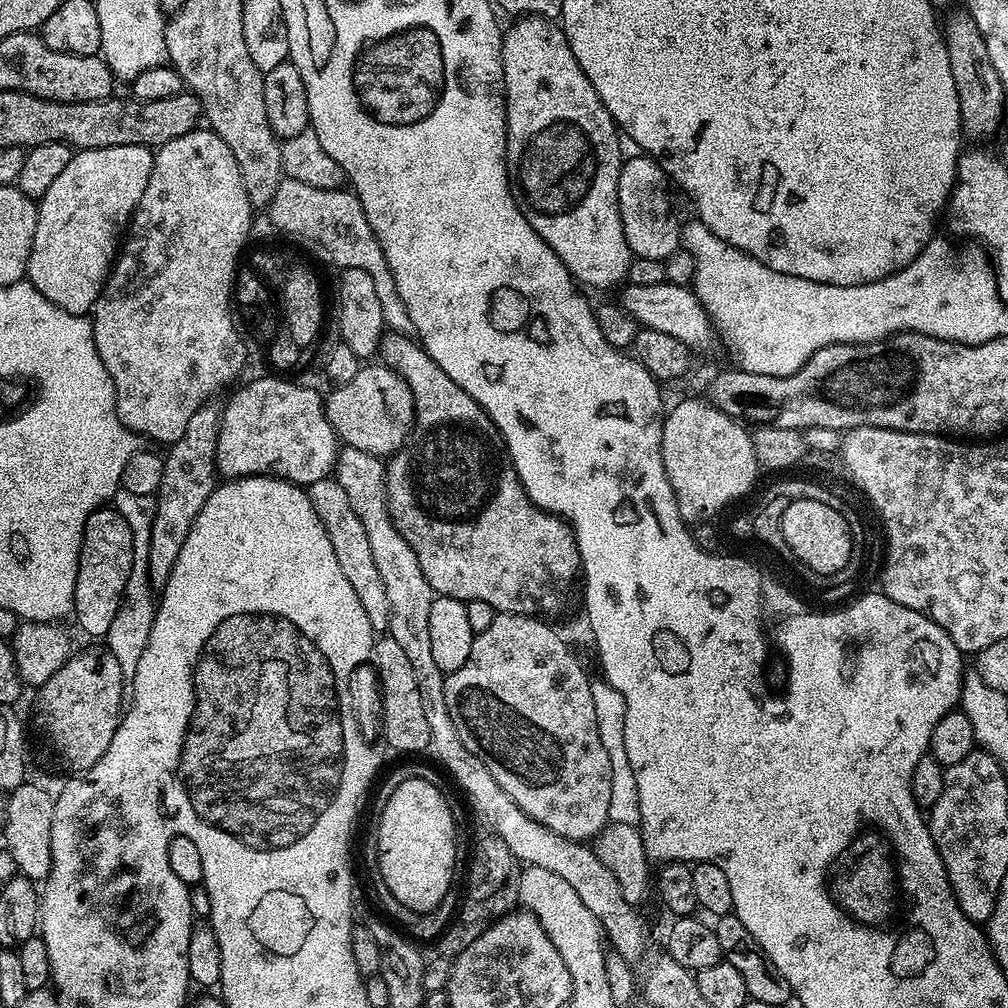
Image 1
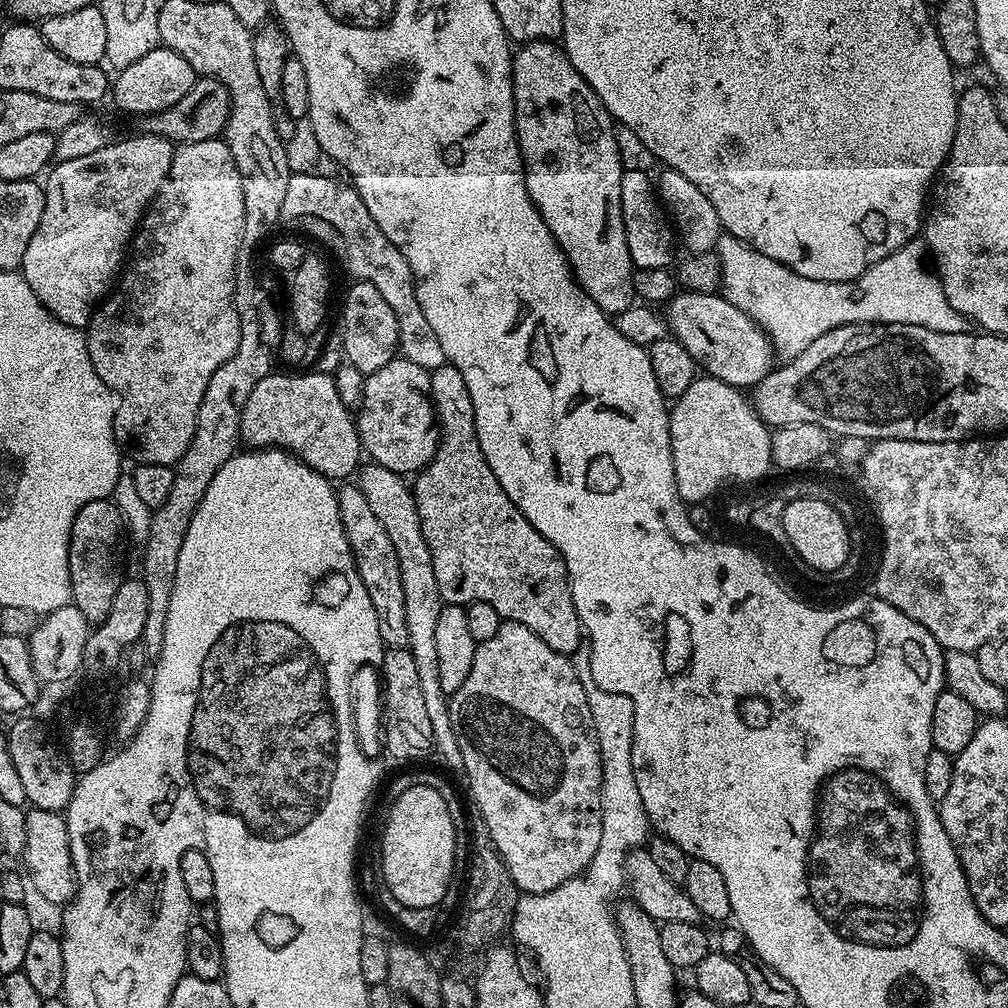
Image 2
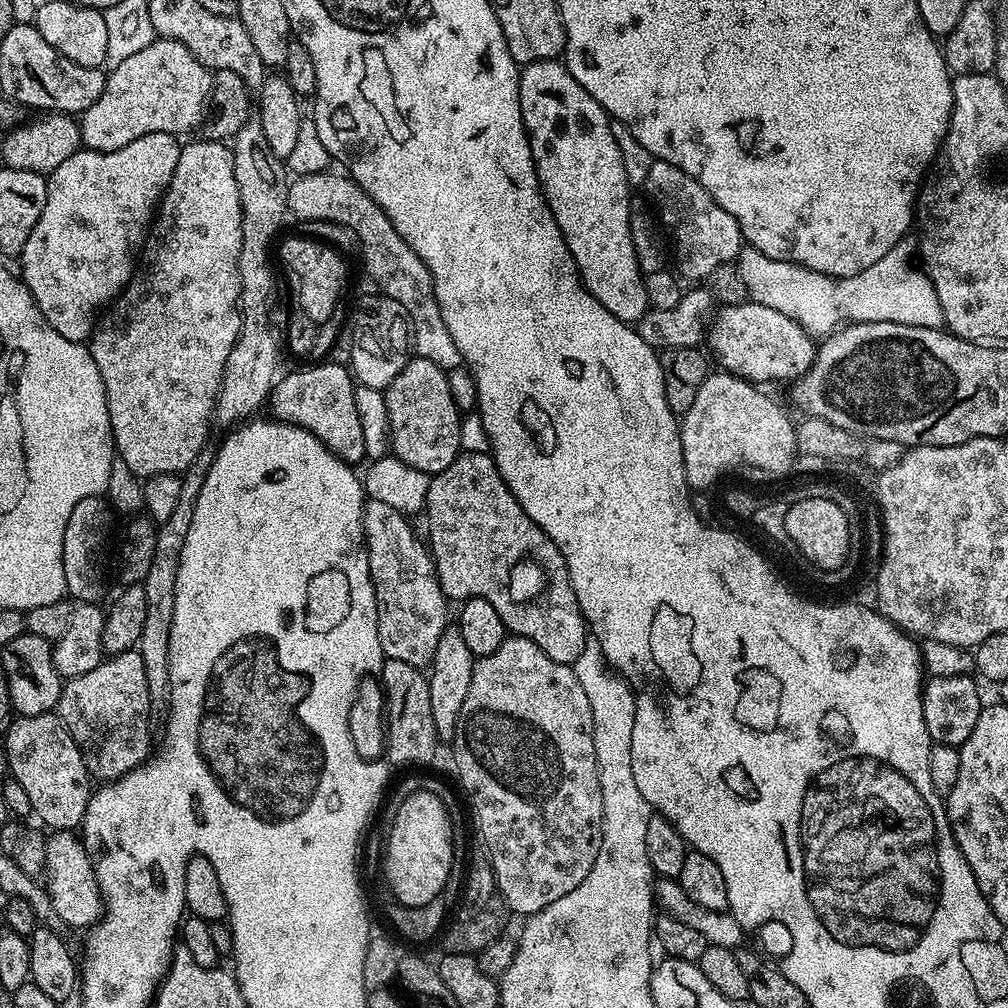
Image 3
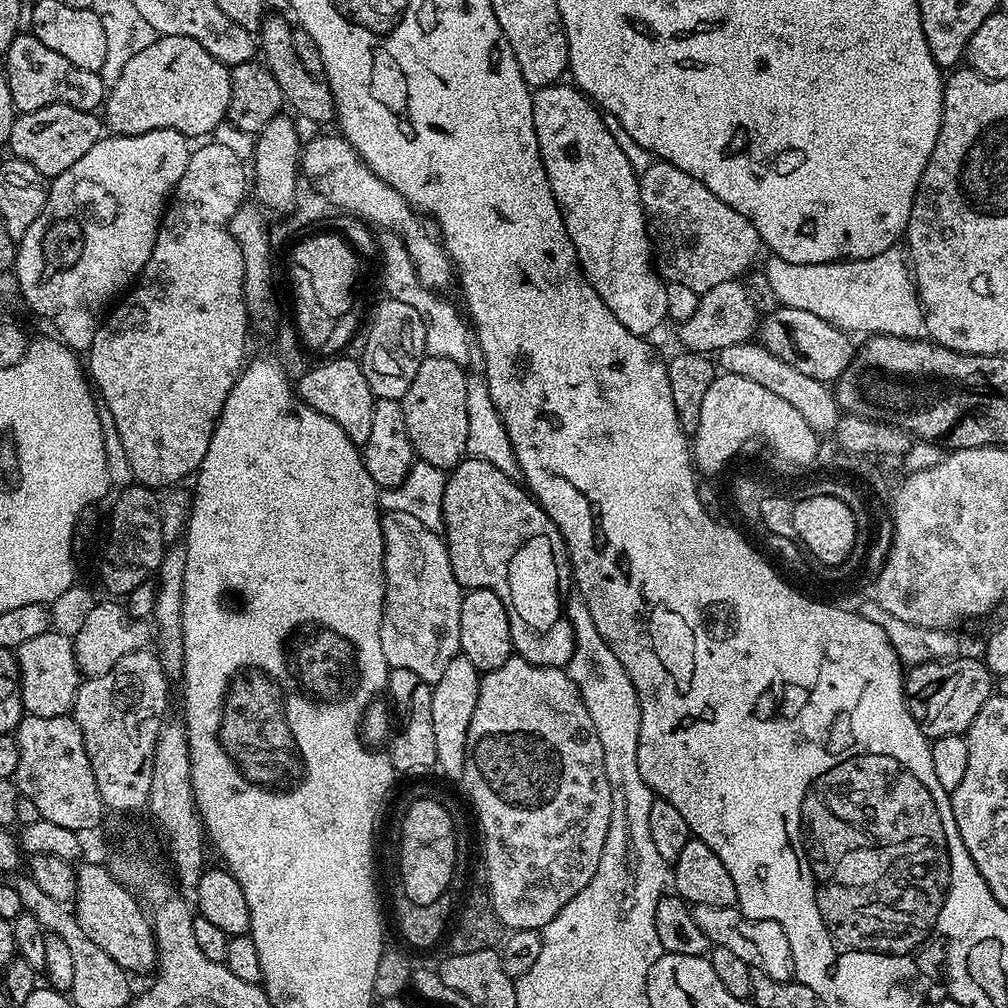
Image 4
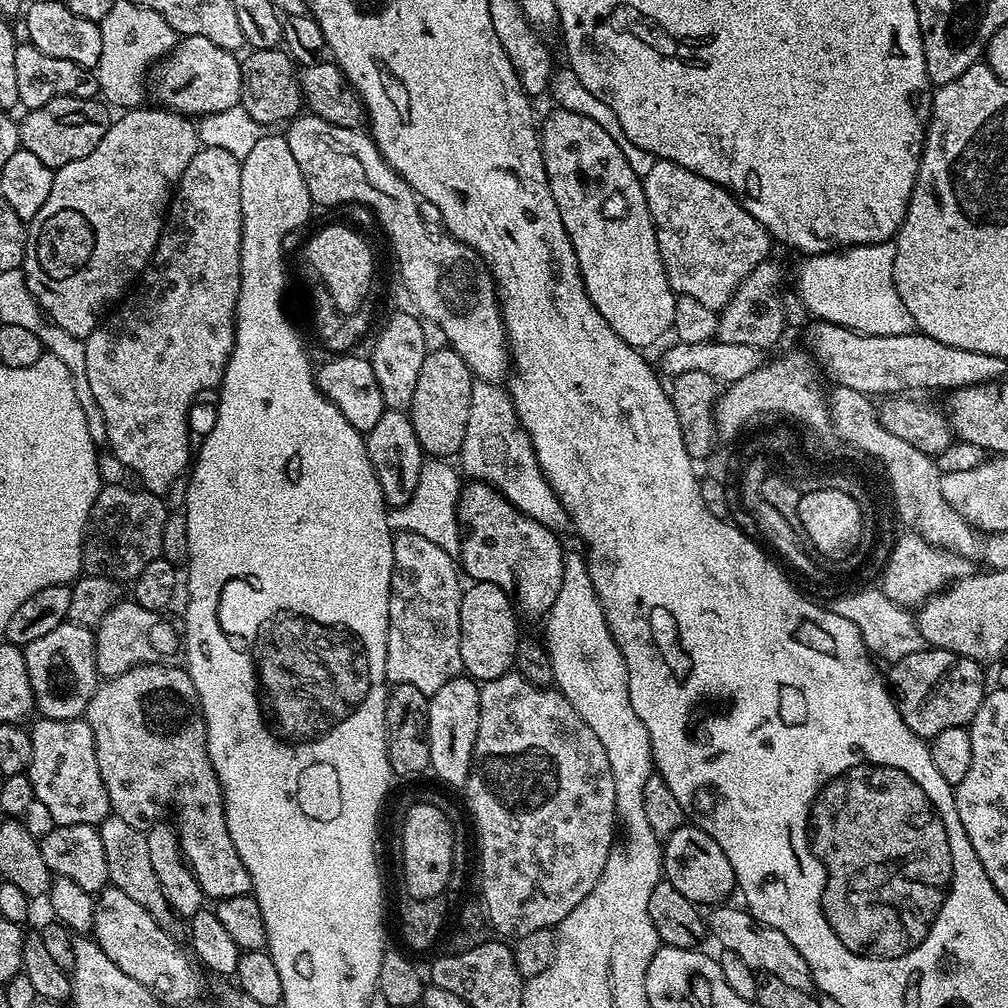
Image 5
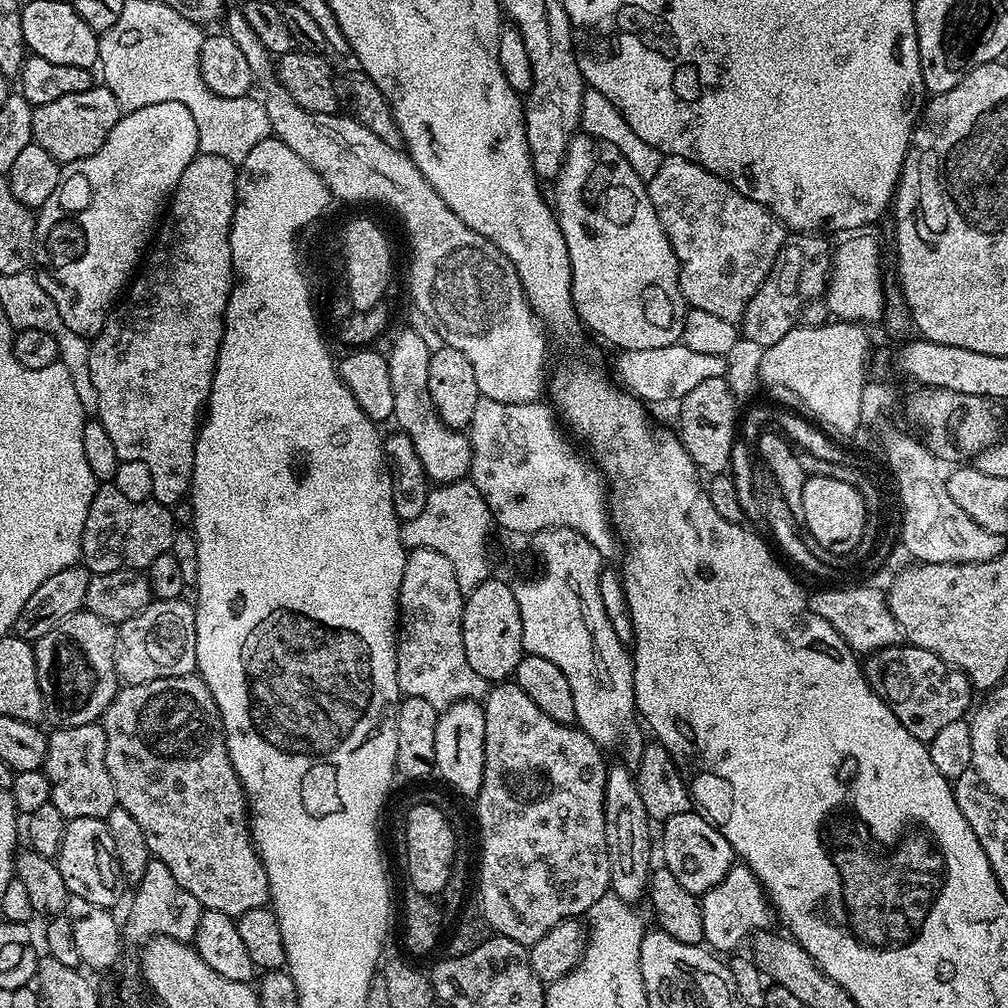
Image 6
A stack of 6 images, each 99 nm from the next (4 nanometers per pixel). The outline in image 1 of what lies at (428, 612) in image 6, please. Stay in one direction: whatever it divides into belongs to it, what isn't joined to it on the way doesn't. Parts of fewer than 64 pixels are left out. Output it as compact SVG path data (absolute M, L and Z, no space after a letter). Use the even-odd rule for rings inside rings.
M329 478L307 485L306 491L330 538L330 546L334 546L334 554L338 558L338 566L342 566L342 574L350 578L350 586L354 586L354 594L358 594L358 602L362 602L366 610L366 618L370 618L373 633L383 633L388 627L390 618L386 588L382 586L378 566L374 566L374 554L370 550L366 530L363 529L362 522L358 522L358 514L354 514L354 506L350 506L350 498L346 498L346 490L342 490L342 486L335 478Z

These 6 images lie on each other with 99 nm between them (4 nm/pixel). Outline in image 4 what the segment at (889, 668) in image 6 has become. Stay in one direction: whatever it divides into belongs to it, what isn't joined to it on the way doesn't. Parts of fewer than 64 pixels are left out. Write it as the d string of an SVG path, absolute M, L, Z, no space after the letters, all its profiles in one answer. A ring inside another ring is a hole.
M961 654L951 660L913 664L904 678L908 709L922 734L932 740L943 736L964 736L978 718L978 710L994 695L994 677L983 659Z

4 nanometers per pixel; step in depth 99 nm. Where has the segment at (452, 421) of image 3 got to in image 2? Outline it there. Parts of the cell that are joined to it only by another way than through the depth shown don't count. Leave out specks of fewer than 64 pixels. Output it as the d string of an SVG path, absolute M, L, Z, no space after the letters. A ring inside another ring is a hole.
M403 358L391 360L382 370L367 373L364 397L355 413L360 447L386 470L415 474L436 457L438 421L432 407L432 377L429 369Z

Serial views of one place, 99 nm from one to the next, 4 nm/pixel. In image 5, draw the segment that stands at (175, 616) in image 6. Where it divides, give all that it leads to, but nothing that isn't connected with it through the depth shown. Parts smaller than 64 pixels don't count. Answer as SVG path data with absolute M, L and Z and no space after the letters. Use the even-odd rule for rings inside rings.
M131 598L121 599L119 604L115 604L94 629L96 638L96 670L101 677L111 678L122 674L126 670L136 668L140 664L168 664L171 656L175 652L179 653L182 648L182 636L176 628L167 620L164 612L146 610L138 606Z

